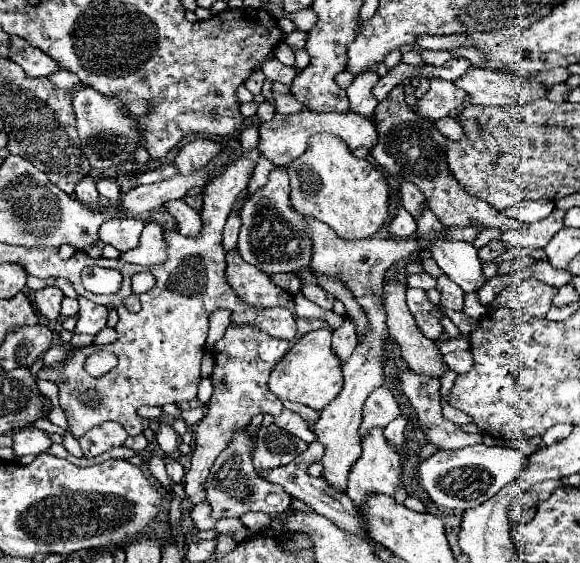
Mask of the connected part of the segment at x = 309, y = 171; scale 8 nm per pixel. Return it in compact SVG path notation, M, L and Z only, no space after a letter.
M333 133L311 137L307 151L287 165L291 177L291 207L327 223L341 239L371 237L387 223L387 183L367 159L359 159Z

